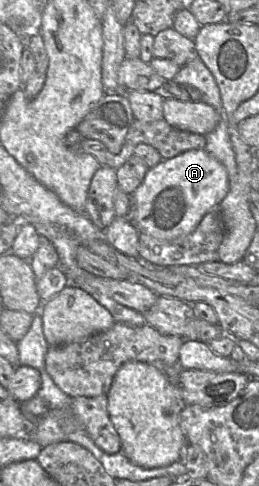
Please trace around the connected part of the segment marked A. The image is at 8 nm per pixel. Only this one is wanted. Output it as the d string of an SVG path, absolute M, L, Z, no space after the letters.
M189 150L176 157L162 160L149 168L142 183L133 192L134 218L131 223L139 233L146 233L158 239L176 240L195 230L206 213L217 208L229 191L229 177L225 166L203 150Z

